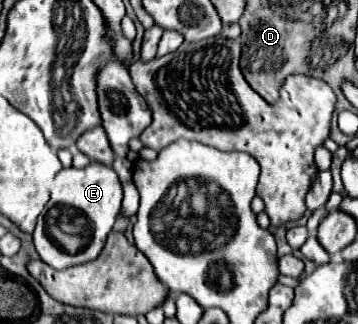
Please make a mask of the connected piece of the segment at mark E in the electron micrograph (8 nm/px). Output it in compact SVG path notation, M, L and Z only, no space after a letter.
M97 162L85 168L63 168L51 182L51 200L41 212L33 232L41 260L57 270L95 260L121 212L121 198L121 182L113 168Z

